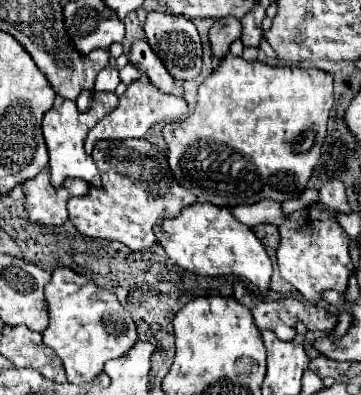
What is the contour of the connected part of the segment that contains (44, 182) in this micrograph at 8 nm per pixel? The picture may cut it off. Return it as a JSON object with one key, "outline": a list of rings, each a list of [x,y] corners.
{"outline":[[[45,168],[35,178],[29,178],[25,184],[25,210],[33,222],[47,226],[61,226],[67,222],[67,200],[71,196],[85,196],[89,184],[81,178],[67,178],[61,188],[51,186],[49,170]]]}

